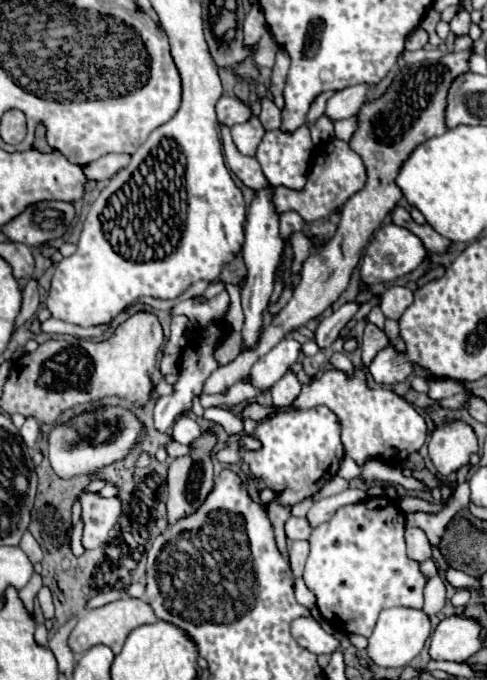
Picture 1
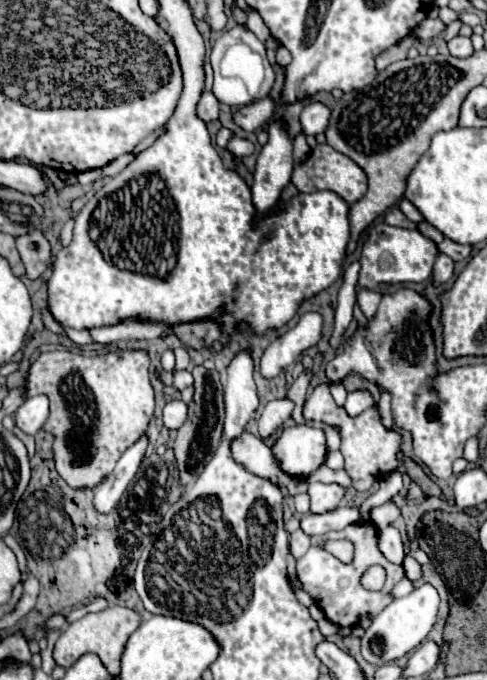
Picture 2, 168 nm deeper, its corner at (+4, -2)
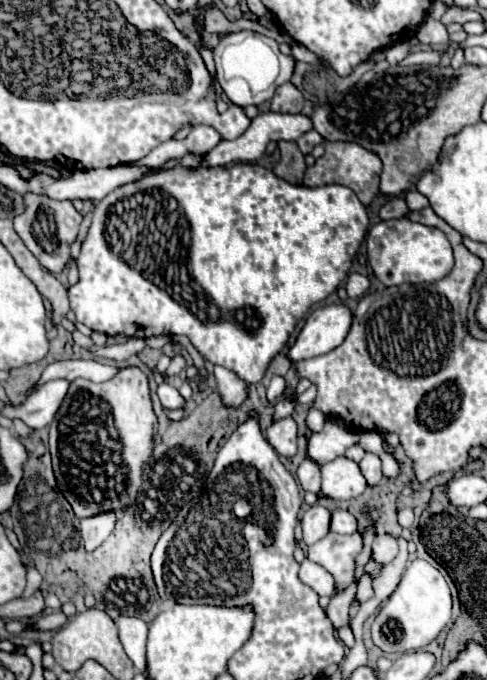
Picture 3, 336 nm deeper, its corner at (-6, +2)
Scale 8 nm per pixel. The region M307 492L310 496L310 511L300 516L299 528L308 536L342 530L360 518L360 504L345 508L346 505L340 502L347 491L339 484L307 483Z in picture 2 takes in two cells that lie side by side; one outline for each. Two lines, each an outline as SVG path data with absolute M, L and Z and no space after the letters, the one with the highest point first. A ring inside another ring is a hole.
M321 482L307 483L307 492L310 496L311 514L324 514L333 512L343 505L342 496L347 491L339 484L324 484Z
M360 504L356 506L342 505L333 510L333 512L326 512L324 514L306 513L300 516L300 529L308 536L324 535L327 532L342 530L344 527L358 521L361 515Z

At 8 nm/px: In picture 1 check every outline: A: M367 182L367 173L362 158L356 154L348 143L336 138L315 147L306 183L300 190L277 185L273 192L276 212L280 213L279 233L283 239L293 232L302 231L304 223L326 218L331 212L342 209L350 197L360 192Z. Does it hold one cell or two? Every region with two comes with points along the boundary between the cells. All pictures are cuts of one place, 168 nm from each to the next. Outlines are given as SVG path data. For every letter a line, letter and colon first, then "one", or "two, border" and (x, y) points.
A: two, border (280, 214), (283, 211), (294, 210), (304, 222)

